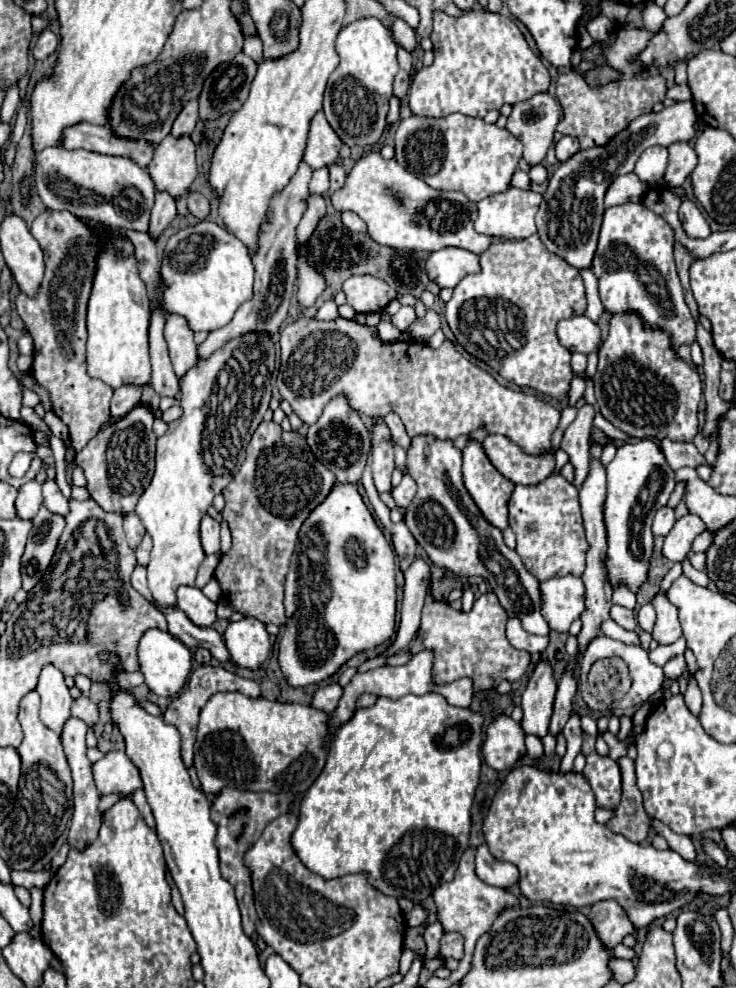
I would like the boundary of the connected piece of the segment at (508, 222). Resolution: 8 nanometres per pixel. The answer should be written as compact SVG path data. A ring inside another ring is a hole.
M509 188L501 194L493 194L485 200L481 200L479 206L479 216L475 222L475 230L479 234L489 234L493 238L505 238L505 240L523 240L529 238L531 234L537 232L535 228L535 214L539 210L543 196L535 194L531 190L519 190L519 188Z

